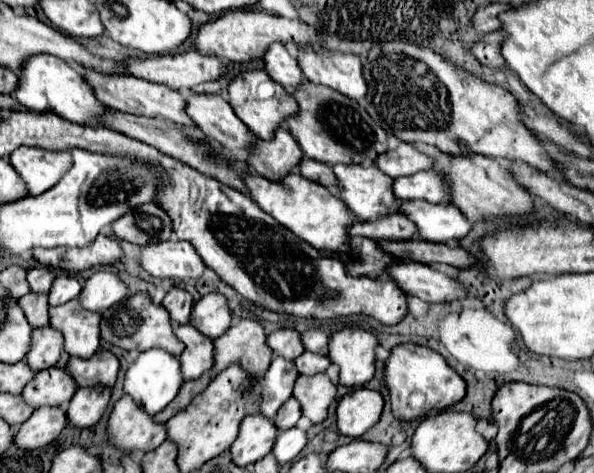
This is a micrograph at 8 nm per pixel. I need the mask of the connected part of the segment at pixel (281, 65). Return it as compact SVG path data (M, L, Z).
M273 43L263 55L265 71L273 81L283 85L285 89L295 89L301 81L305 81L303 73L299 71L297 59L285 49L281 43Z

